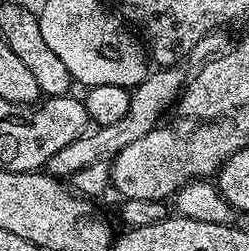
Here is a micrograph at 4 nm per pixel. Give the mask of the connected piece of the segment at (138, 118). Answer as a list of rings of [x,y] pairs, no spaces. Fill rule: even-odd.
[[[182,66],[165,67],[162,69],[152,70],[140,83],[131,91],[131,100],[129,101],[129,113],[125,113],[125,117],[121,117],[121,121],[115,122],[114,125],[105,125],[98,129],[88,130],[87,134],[77,137],[77,141],[72,141],[70,145],[65,145],[65,149],[57,149],[50,152],[49,158],[45,163],[45,171],[48,175],[55,176],[56,179],[63,181],[71,175],[77,173],[78,170],[85,169],[86,166],[94,165],[99,161],[111,161],[117,153],[121,153],[121,149],[125,149],[125,145],[133,145],[133,141],[138,141],[140,137],[145,137],[156,127],[160,126],[163,110],[167,106],[174,104],[178,100],[184,86],[185,75],[183,79]]]

